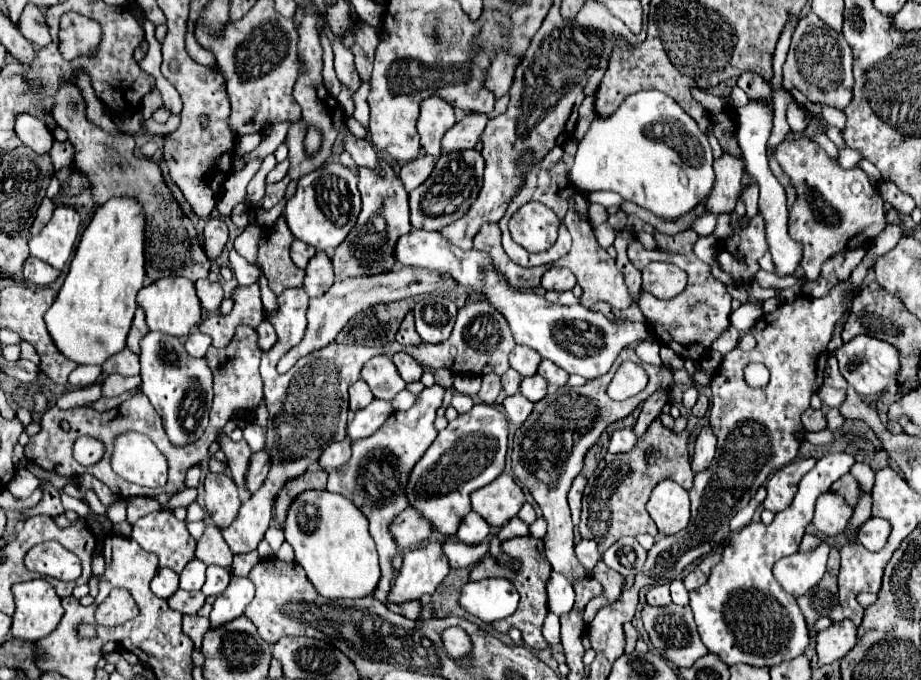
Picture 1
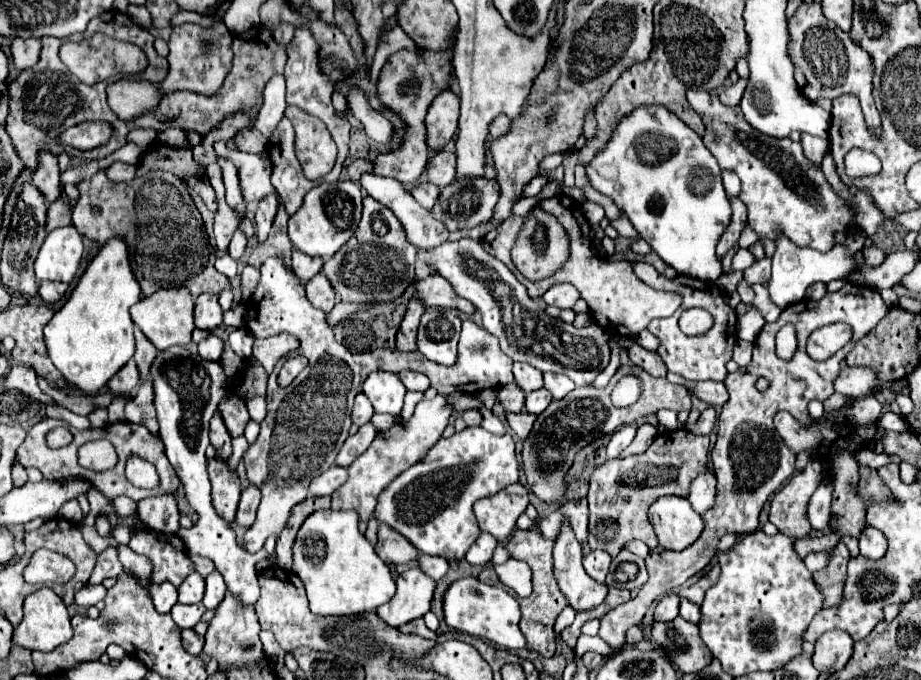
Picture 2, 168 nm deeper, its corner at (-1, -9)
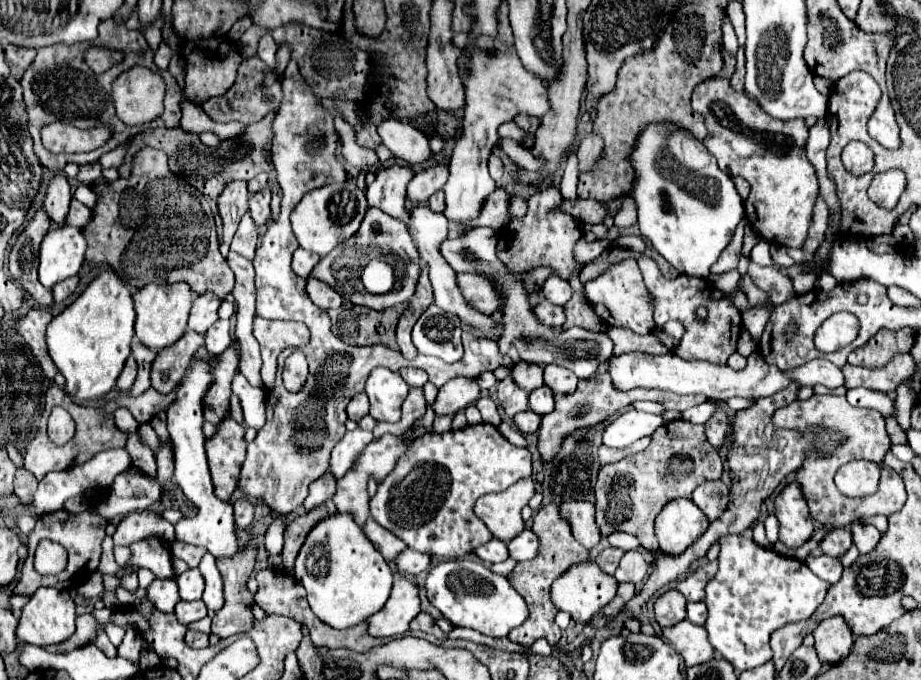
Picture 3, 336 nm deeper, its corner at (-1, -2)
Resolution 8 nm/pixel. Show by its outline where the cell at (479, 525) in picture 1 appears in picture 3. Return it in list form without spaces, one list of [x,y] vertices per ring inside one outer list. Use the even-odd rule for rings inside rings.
[[[492,537],[488,543],[480,545],[474,553],[476,553],[482,561],[486,561],[486,563],[500,563],[500,561],[506,561],[506,559],[508,559],[506,543],[504,543],[502,539],[496,539],[496,537]]]

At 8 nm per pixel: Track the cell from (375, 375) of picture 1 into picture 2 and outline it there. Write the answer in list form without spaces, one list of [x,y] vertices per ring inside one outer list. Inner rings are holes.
[[[372,372],[364,382],[364,394],[374,406],[374,412],[400,414],[406,388],[396,374]]]

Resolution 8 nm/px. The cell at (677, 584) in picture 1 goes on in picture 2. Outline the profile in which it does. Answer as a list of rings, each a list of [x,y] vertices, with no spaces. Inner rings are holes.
[[[682,600],[680,602],[680,616],[692,624],[698,624],[700,622],[700,606],[688,602],[688,600]]]

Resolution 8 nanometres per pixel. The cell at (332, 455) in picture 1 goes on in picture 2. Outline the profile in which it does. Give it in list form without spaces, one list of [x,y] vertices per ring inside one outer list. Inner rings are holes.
[[[332,466],[330,470],[322,472],[322,476],[316,476],[310,482],[310,494],[312,496],[332,496],[336,492],[336,488],[344,484],[346,478],[348,478],[348,470],[346,468]]]

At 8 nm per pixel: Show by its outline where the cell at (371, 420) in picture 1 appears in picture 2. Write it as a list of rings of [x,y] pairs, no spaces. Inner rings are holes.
[[[370,422],[366,426],[362,426],[354,436],[348,436],[344,446],[338,452],[336,464],[342,466],[342,468],[348,468],[350,462],[354,462],[360,454],[364,454],[368,450],[368,446],[372,444],[374,436],[376,436],[376,430],[374,430],[374,426]]]

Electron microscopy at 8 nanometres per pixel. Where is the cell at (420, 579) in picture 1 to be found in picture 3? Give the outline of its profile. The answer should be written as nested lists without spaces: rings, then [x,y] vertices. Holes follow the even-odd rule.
[[[400,577],[394,581],[392,595],[386,605],[374,613],[370,623],[370,635],[374,637],[394,637],[408,631],[410,621],[420,613],[420,593],[412,579]]]

